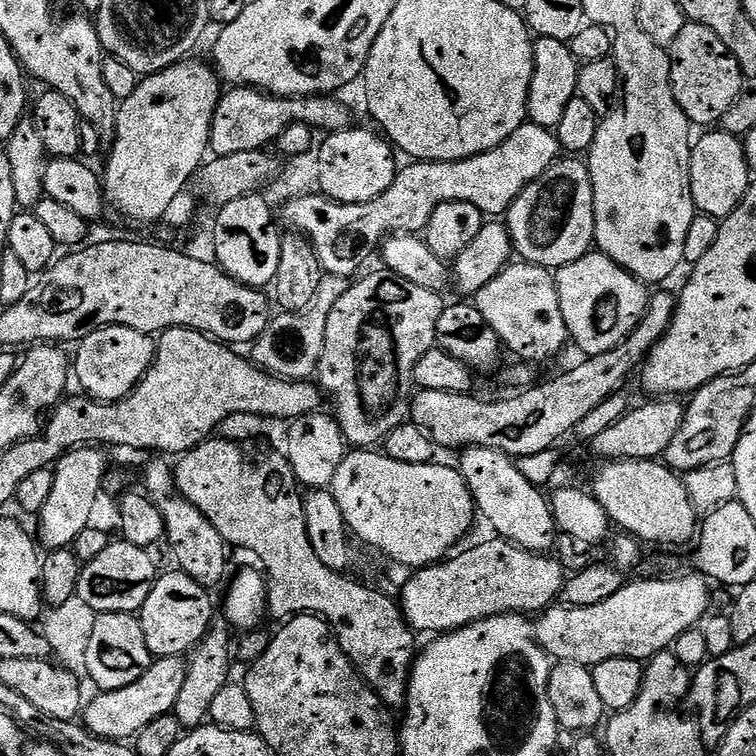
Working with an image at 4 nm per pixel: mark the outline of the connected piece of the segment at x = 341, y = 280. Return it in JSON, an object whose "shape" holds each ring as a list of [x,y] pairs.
{"shape":[[[325,274],[318,286],[314,302],[307,308],[300,312],[281,311],[273,315],[266,330],[262,330],[260,337],[251,345],[252,363],[272,376],[282,377],[283,380],[312,380],[317,375],[326,342],[326,318],[330,318],[334,302],[338,302],[338,298],[346,294],[349,283],[349,278]]]}

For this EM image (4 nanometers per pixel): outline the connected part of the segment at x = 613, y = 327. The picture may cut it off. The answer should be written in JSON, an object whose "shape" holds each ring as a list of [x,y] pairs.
{"shape":[[[599,250],[587,252],[578,258],[578,262],[570,262],[555,269],[554,275],[558,286],[558,302],[562,302],[562,318],[566,318],[571,343],[577,344],[588,358],[617,348],[640,325],[640,319],[646,314],[650,303],[649,285],[637,276],[631,276],[622,266],[618,266],[618,262]]]}

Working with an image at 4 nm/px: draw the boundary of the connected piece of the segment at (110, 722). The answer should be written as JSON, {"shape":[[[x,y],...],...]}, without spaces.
{"shape":[[[179,656],[153,659],[152,665],[146,674],[142,674],[142,678],[138,678],[138,682],[130,682],[130,686],[122,686],[122,690],[100,692],[89,704],[87,701],[82,712],[82,723],[95,736],[121,742],[131,741],[142,730],[146,730],[154,718],[162,718],[175,709],[187,673],[187,663]]]}

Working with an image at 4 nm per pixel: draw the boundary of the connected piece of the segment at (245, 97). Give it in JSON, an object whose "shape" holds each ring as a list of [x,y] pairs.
{"shape":[[[232,86],[221,95],[214,110],[214,122],[210,130],[210,148],[216,156],[238,154],[239,152],[258,152],[267,149],[294,122],[309,124],[321,133],[340,132],[353,123],[354,116],[347,105],[331,95],[293,98],[273,96],[259,88]]]}

